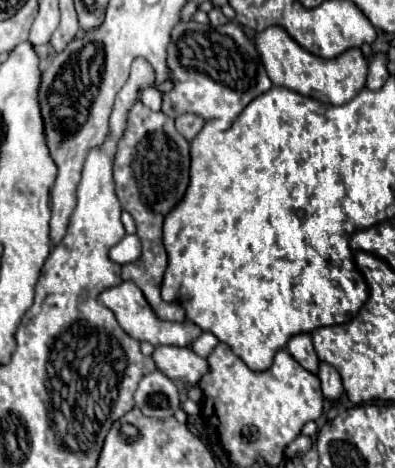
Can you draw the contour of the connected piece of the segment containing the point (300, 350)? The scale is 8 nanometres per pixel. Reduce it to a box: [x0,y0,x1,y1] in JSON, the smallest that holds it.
[287,334,319,374]

